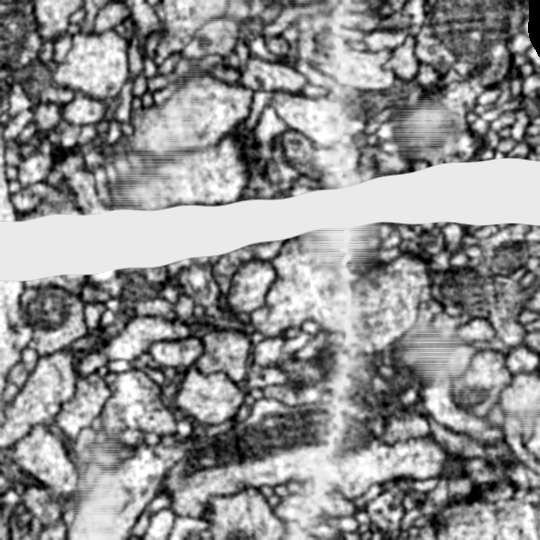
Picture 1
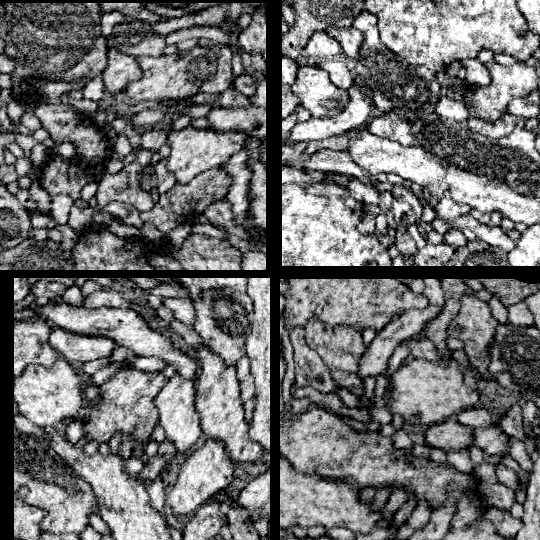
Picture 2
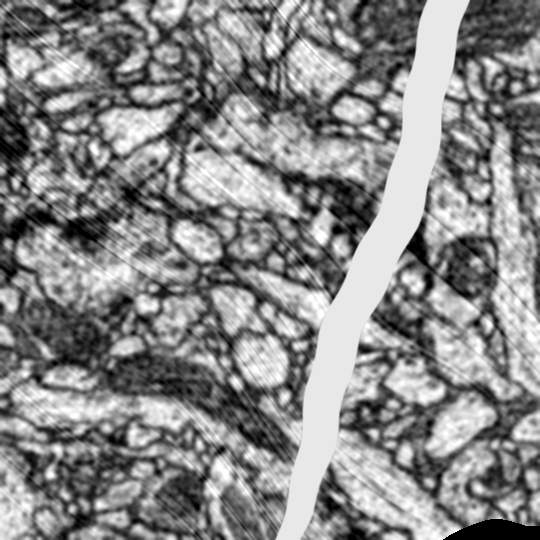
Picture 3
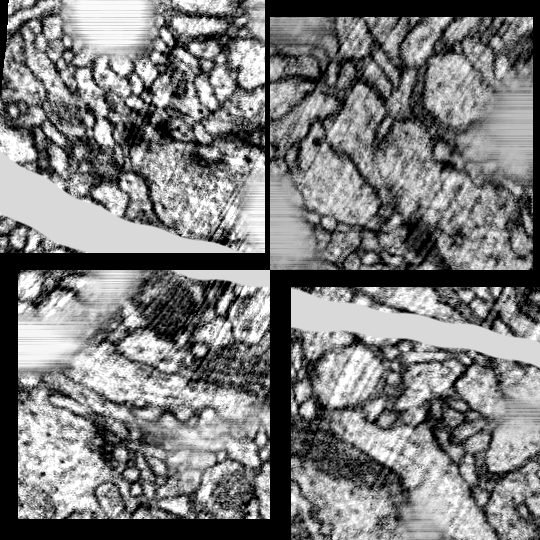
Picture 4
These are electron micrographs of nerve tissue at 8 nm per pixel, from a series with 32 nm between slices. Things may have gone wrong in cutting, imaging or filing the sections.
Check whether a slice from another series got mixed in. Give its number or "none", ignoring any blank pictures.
none

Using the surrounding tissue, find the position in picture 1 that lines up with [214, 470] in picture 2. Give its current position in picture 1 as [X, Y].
[33, 451]

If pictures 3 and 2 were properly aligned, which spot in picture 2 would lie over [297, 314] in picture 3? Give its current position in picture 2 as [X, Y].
[94, 334]

